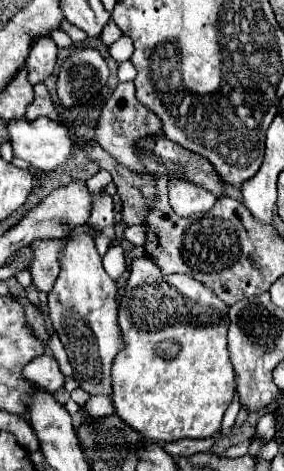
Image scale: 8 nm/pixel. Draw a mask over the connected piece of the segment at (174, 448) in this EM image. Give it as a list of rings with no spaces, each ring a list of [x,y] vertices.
[[[207,437],[207,439],[179,439],[179,441],[163,445],[163,449],[169,455],[193,455],[193,453],[201,453],[201,451],[211,451],[213,441],[215,441],[213,437]]]

